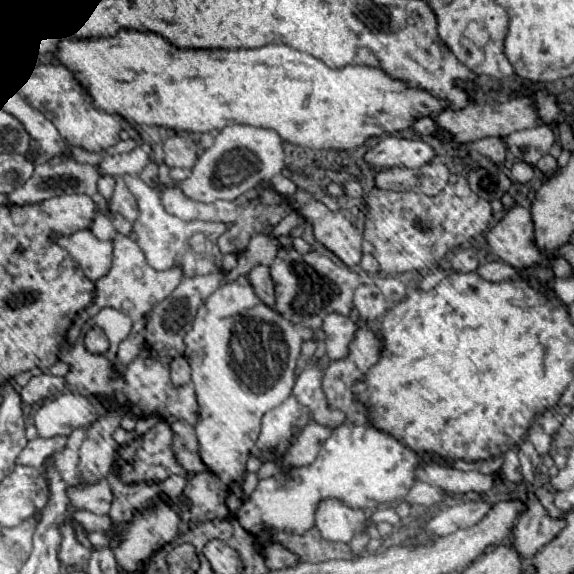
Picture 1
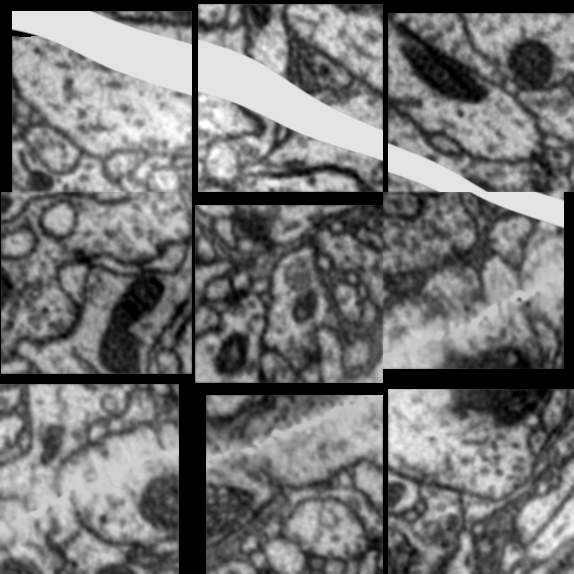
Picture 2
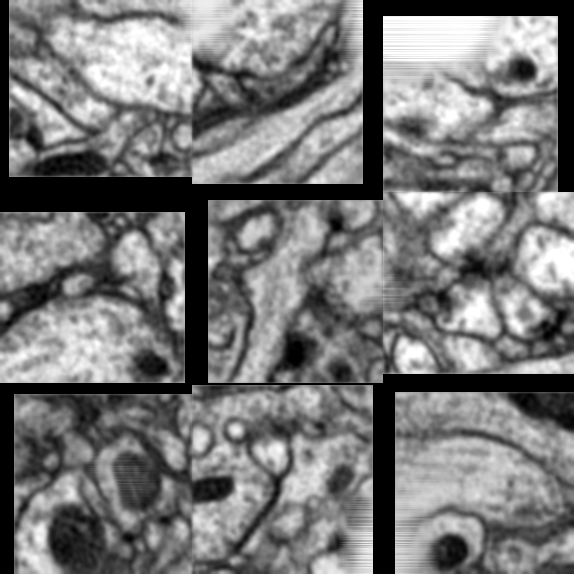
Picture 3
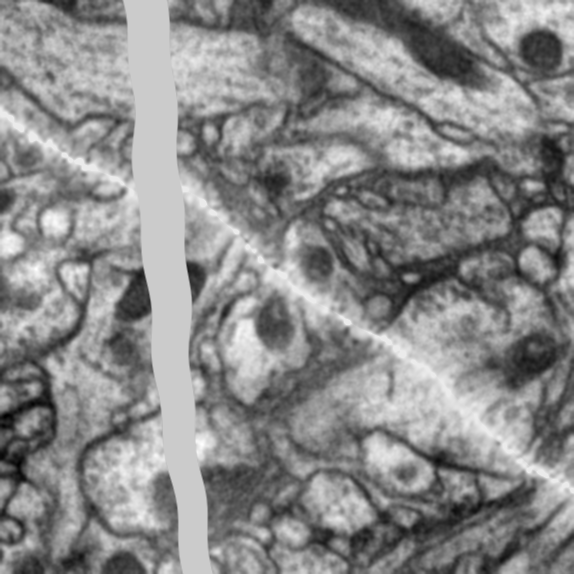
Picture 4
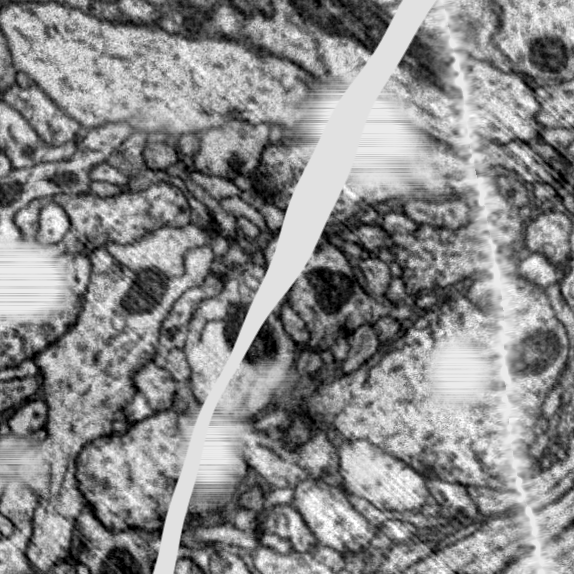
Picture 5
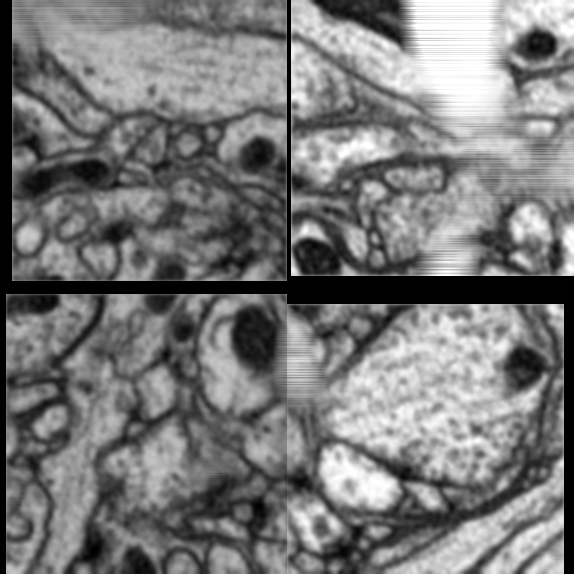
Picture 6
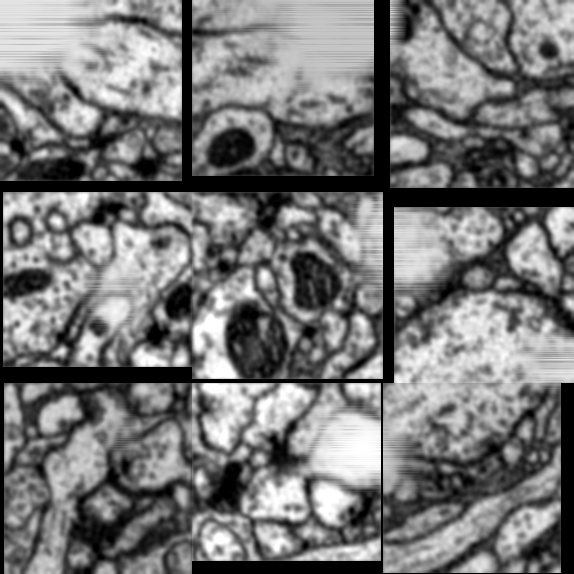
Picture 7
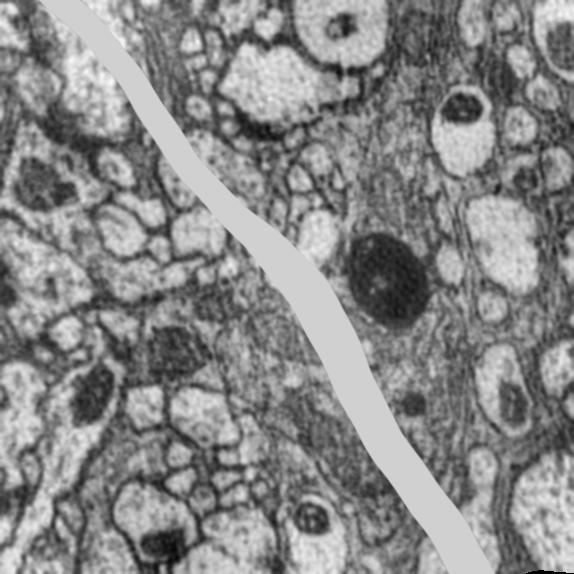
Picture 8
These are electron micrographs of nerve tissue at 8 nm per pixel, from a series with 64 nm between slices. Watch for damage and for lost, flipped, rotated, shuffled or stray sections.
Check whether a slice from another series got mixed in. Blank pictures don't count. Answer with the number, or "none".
8

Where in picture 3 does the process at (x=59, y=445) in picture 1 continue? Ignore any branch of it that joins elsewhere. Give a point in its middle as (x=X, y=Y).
(x=236, y=263)

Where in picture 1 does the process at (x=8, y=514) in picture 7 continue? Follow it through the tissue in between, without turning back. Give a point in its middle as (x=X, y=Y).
(x=25, y=494)

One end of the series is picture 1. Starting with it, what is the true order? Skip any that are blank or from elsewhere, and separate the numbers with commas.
1, 7, 3, 6, 5, 4, 2

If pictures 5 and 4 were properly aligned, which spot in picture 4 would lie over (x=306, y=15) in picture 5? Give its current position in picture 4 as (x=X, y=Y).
(x=324, y=1)

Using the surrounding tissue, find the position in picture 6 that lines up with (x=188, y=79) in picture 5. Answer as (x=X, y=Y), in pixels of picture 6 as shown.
(x=211, y=68)

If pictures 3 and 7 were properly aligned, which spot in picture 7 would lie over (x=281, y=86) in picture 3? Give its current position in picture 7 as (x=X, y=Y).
(x=478, y=474)

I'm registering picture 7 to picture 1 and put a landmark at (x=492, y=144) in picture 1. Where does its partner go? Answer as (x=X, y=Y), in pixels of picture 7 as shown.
(x=499, y=141)

